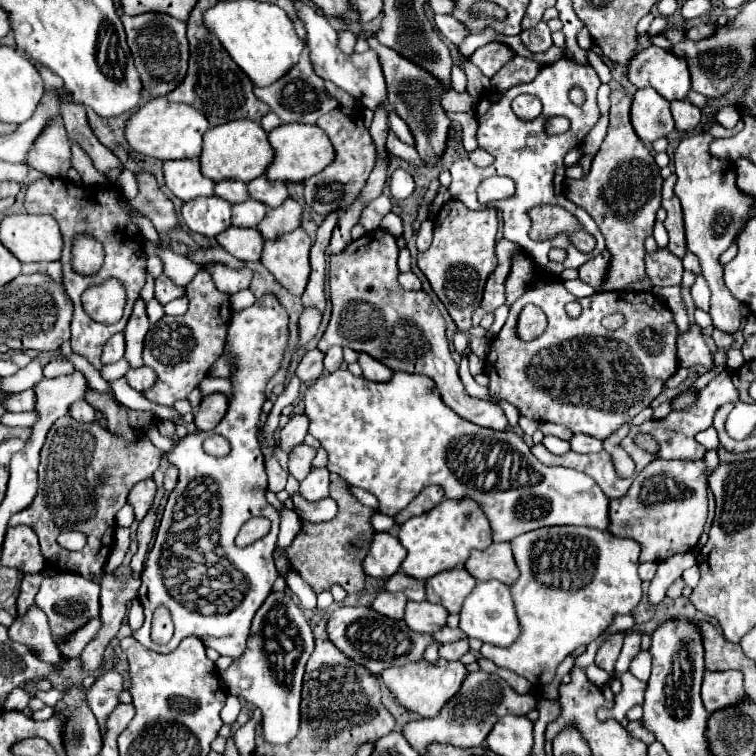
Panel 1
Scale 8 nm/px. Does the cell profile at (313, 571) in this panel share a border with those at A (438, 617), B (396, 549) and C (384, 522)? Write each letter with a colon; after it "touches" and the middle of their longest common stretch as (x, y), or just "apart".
A: apart
B: touches (365, 555)
C: touches (370, 522)

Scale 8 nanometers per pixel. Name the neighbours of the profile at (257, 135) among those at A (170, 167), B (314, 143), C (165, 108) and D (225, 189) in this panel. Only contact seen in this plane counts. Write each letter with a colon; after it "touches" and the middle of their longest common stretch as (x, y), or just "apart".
A: touches (204, 174)
B: touches (273, 152)
C: touches (201, 142)
D: touches (232, 179)

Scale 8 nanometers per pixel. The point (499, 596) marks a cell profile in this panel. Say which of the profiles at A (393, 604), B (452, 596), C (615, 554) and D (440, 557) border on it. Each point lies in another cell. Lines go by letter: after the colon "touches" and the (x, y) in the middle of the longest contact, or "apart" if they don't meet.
A: apart
B: touches (465, 597)
C: touches (517, 620)
D: apart

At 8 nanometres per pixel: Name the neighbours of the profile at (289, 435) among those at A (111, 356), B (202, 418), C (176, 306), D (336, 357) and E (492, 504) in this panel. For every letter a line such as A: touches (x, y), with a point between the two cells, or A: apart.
A: apart
B: apart
C: apart
D: apart
E: touches (308, 422)

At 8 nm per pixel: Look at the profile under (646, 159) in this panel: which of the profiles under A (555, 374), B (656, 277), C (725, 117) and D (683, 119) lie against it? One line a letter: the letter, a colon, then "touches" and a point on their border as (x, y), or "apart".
A: touches (616, 290)
B: touches (645, 270)
C: apart
D: apart

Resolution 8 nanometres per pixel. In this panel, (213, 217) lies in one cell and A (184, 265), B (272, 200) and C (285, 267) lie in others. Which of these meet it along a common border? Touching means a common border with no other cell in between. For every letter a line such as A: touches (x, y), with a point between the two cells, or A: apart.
A: apart
B: apart
C: apart

